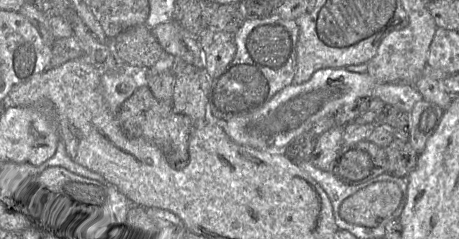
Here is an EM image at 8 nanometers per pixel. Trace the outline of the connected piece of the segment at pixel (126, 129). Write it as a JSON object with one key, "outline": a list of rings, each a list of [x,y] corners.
{"outline":[[[148,85],[138,88],[116,114],[118,124],[128,138],[142,138],[161,149],[167,161],[176,169],[184,168],[189,159],[189,139],[194,130],[190,117],[176,113],[171,102],[154,97]]]}

